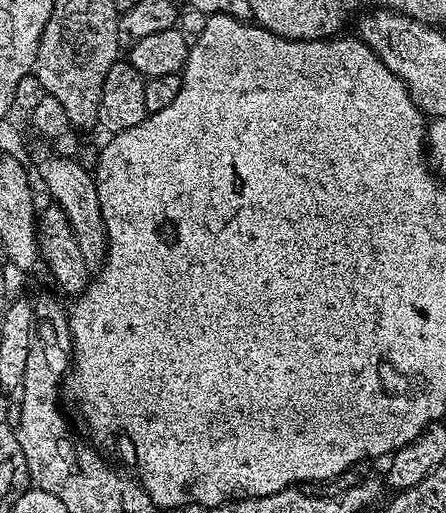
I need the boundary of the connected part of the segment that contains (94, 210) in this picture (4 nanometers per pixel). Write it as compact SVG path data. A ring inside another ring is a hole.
M43 149L35 153L35 165L39 168L39 177L47 184L51 192L50 200L63 210L69 225L72 227L73 235L80 244L81 252L85 257L85 263L91 271L98 270L107 256L107 228L105 219L101 215L101 199L97 199L97 187L94 176L83 165L78 165L78 160L70 156L55 155L47 157Z

